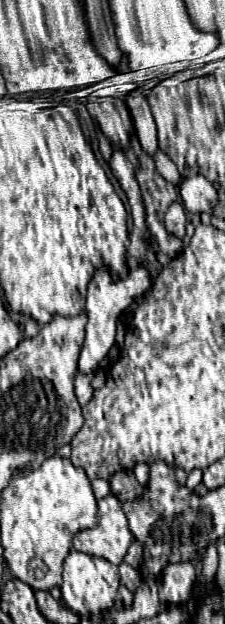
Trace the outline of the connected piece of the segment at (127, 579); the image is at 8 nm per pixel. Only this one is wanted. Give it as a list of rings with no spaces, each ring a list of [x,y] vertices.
[[[122,562],[118,568],[121,583],[125,585],[132,593],[134,593],[142,582],[142,577],[139,570],[131,567],[131,572],[129,572],[129,565],[125,562]]]

